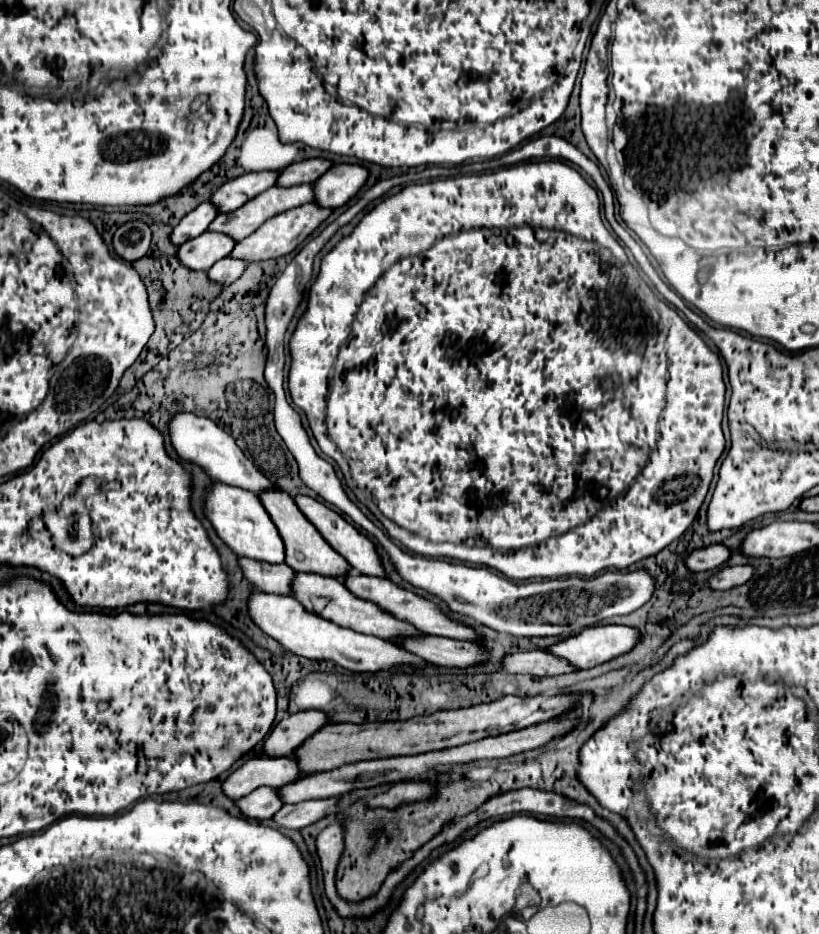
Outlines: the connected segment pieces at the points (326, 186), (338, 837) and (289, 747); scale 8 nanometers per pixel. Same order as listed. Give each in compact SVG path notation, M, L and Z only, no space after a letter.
M334 164L314 184L314 204L320 208L344 206L366 182L368 170L358 164Z
M340 822L326 826L316 836L316 852L320 858L320 866L322 866L326 896L330 900L330 904L342 904L342 898L336 894L336 888L334 888L336 864L338 864L338 858L342 852L342 826L340 826Z
M318 710L296 712L282 718L264 740L264 754L272 758L290 756L296 746L300 746L310 734L314 734L326 722L328 716Z

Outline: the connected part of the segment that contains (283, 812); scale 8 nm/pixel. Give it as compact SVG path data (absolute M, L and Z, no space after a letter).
M336 798L308 800L308 802L300 802L300 804L282 806L280 812L276 812L272 816L272 822L278 824L280 828L300 830L300 828L324 818L334 808L334 804L336 804Z

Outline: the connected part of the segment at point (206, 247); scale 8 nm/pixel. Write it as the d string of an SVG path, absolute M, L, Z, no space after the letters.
M204 232L198 238L192 238L178 246L176 258L180 258L182 266L188 266L188 270L210 270L214 262L220 258L226 258L232 248L234 240L226 234L218 232Z

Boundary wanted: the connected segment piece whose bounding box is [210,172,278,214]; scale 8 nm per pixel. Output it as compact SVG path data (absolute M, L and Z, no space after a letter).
M248 172L234 180L228 180L220 190L216 190L210 198L214 202L218 214L228 214L244 206L248 200L256 198L264 190L276 184L278 172Z

